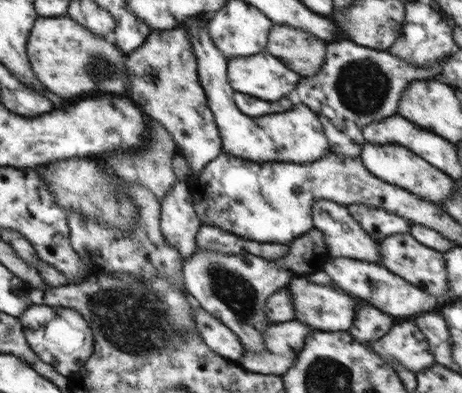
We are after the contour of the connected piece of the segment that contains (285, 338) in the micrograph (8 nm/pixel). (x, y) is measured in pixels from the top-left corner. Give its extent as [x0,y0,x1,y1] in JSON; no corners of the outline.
[237,318,313,375]

